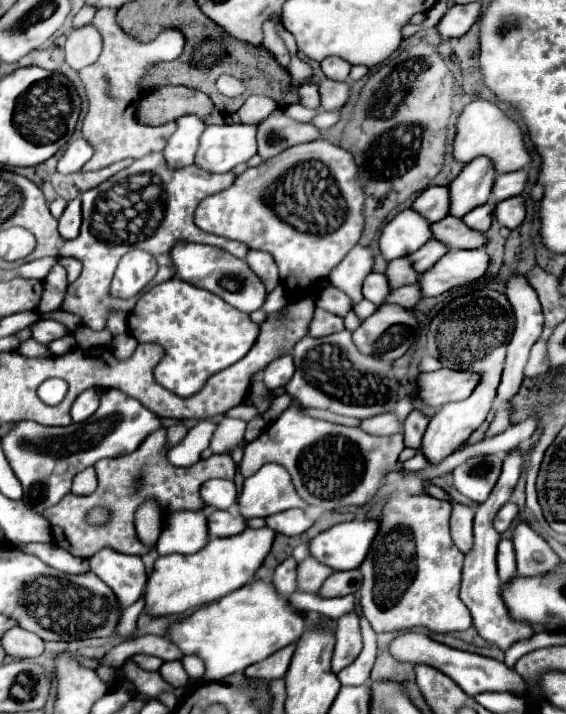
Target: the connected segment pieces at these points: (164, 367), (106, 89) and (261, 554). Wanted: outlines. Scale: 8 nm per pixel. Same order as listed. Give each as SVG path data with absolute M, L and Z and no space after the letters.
M179 278L157 284L139 298L127 316L127 330L137 342L155 342L165 348L165 358L161 360L161 368L155 370L155 378L177 396L199 392L211 374L239 362L259 336L259 324L249 314Z
M103 8L95 14L93 24L99 28L103 36L103 52L97 58L97 62L93 62L91 66L85 66L79 72L89 98L89 112L83 120L81 132L83 132L83 138L89 140L95 148L93 158L83 166L85 172L105 168L123 158L143 158L151 152L161 152L177 126L175 122L169 122L157 128L139 124L135 110L139 100L143 98L143 92L141 92L143 76L153 66L175 60L183 52L183 44L185 44L183 34L179 34L179 30L167 28L153 42L141 42L121 30L121 26L116 22L117 12L118 9Z
M247 528L243 534L237 536L213 538L203 550L189 556L181 554L159 556L147 580L143 612L149 616L183 614L185 610L199 608L203 604L227 596L227 592L233 592L253 580L257 568L271 550L273 538L275 532L271 528L261 528L261 530Z

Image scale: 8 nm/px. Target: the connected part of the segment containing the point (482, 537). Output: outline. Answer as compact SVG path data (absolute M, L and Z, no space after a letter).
M519 452L515 454L507 454L503 460L503 472L499 482L495 484L493 492L489 494L489 498L479 504L475 508L475 518L473 518L473 534L475 534L475 544L473 550L465 556L465 568L463 568L463 582L461 582L461 600L463 604L469 608L471 618L473 618L473 628L477 630L477 634L491 646L497 646L499 650L507 650L511 644L519 642L519 640L527 640L531 638L535 632L531 630L531 626L525 626L523 622L515 622L503 602L503 594L501 594L501 582L497 576L497 564L495 564L495 556L497 556L497 544L501 540L501 534L493 528L493 518L499 512L499 508L503 504L509 502L511 492L519 480L521 474L521 456Z

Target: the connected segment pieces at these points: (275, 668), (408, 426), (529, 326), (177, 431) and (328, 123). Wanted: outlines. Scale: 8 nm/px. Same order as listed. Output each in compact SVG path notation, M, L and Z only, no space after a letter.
M295 644L285 646L283 650L271 654L269 658L265 658L263 662L251 664L251 666L245 670L245 676L249 676L249 678L265 678L265 680L283 678L285 672L287 672L287 668L289 668L293 650L295 650Z
M413 410L407 420L403 422L404 426L404 443L409 448L419 448L421 446L421 438L425 434L425 428L429 424L429 418L419 412L419 410Z
M513 276L509 278L507 282L507 298L513 306L513 312L515 312L515 332L513 332L513 338L507 346L507 358L505 358L505 364L503 364L503 376L501 376L501 384L497 388L497 396L503 400L503 402L509 402L521 382L523 382L523 368L529 360L529 350L531 346L535 344L535 340L541 336L541 328L543 328L543 312L541 312L541 306L539 306L539 300L537 300L537 294L535 290L531 288L531 284L527 282L525 276Z
M181 422L167 428L167 440L169 440L171 446L179 444L185 438L185 434L187 434L187 428Z
M321 112L317 118L315 118L315 126L319 128L331 128L333 124L337 124L339 118L337 118L337 112Z

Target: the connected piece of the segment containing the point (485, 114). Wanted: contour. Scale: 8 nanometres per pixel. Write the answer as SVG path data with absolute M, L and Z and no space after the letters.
M475 100L465 106L463 114L457 120L453 156L463 164L471 162L475 156L487 156L493 160L497 172L513 172L525 168L531 162L531 154L527 150L519 124L505 110L487 100Z

